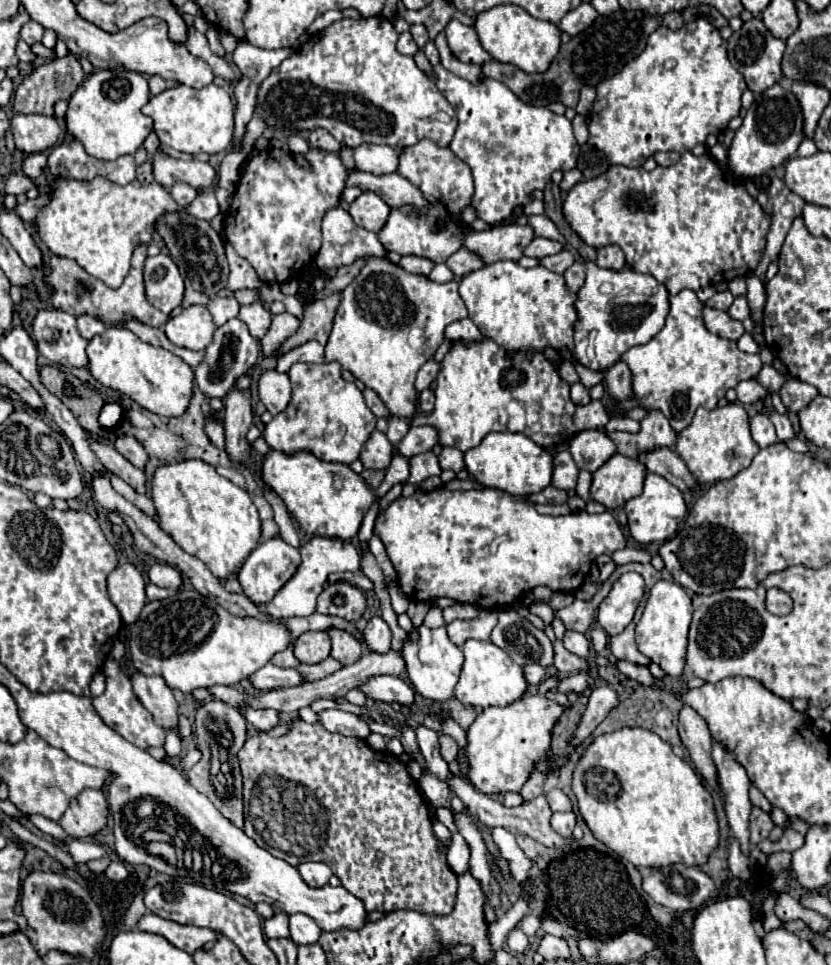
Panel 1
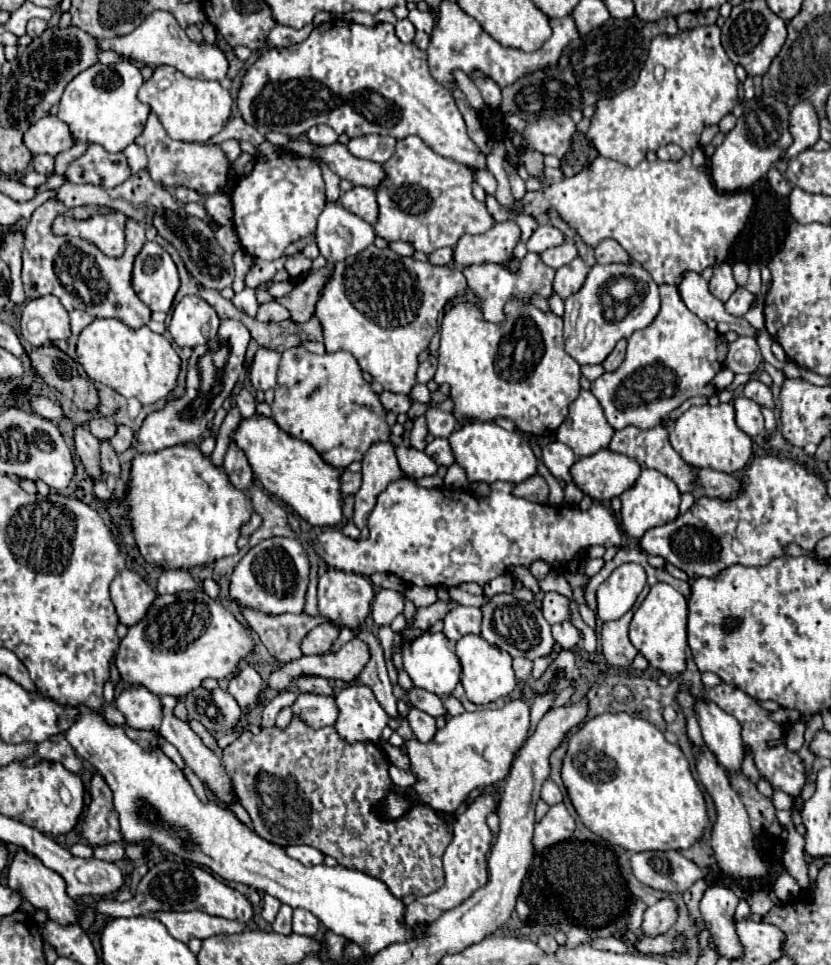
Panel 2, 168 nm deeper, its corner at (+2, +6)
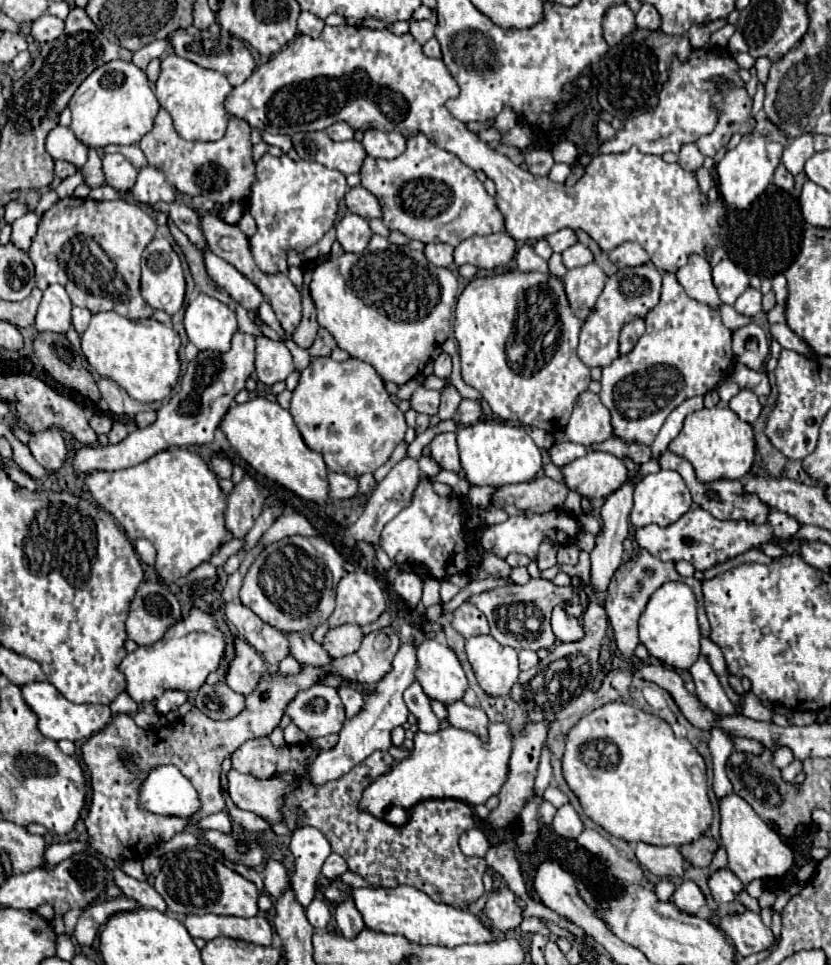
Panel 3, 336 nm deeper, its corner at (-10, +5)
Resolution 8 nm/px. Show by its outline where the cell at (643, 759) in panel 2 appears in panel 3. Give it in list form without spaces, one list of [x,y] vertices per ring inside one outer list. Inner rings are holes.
[[[614,701],[584,715],[568,733],[562,769],[584,813],[618,839],[682,847],[710,829],[712,805],[702,755],[688,739],[678,739],[666,721],[642,709]]]

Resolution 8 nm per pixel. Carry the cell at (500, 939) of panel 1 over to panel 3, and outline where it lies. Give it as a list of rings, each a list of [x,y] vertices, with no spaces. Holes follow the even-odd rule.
[[[566,803],[566,805],[562,805],[562,807],[556,811],[552,829],[554,829],[554,833],[560,835],[560,837],[576,839],[576,837],[584,831],[584,825],[582,825],[578,813],[574,811],[574,807],[572,807],[570,803]]]

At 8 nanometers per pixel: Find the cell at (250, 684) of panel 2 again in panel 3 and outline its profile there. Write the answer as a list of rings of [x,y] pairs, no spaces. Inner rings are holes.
[[[236,639],[234,647],[236,647],[236,659],[232,661],[232,665],[228,669],[226,683],[236,693],[250,695],[268,669],[266,669],[262,655],[246,641]]]

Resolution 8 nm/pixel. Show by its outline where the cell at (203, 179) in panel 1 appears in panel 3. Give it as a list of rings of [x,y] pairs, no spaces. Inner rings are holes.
[[[160,109],[154,121],[154,129],[142,137],[140,149],[144,151],[150,165],[164,171],[168,183],[186,195],[208,195],[214,203],[226,205],[232,201],[240,201],[250,195],[250,187],[254,183],[254,161],[252,161],[252,127],[244,123],[244,119],[230,117],[226,135],[214,143],[186,141],[178,137],[172,127],[172,119],[168,111]]]

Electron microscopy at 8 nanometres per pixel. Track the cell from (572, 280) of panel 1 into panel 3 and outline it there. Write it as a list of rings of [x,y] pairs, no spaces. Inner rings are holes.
[[[596,263],[570,269],[564,275],[562,283],[566,289],[566,297],[578,319],[584,319],[584,315],[592,311],[596,299],[604,289],[604,281],[606,281],[606,273]]]

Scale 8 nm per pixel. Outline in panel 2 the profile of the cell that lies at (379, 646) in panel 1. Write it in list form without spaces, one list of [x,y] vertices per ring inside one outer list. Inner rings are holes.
[[[382,588],[376,598],[374,598],[374,604],[372,604],[372,618],[374,618],[374,624],[380,628],[380,626],[390,626],[390,622],[402,614],[404,610],[404,594],[402,592],[396,592],[396,590],[388,590],[388,588]]]

